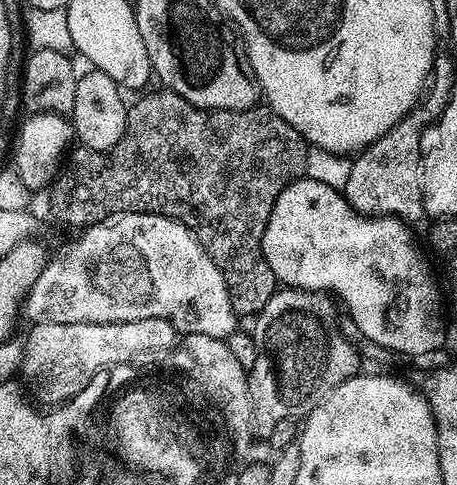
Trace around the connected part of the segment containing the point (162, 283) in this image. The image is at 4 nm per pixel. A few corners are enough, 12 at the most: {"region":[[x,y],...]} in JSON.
{"region":[[150,212],[90,224],[23,301],[33,324],[238,331],[197,236]]}

